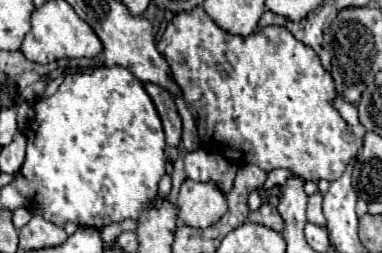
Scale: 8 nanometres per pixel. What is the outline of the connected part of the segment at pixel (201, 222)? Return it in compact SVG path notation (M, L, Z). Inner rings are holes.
M189 178L183 182L179 190L177 204L181 222L199 230L217 224L227 210L227 200L215 184L193 182Z

